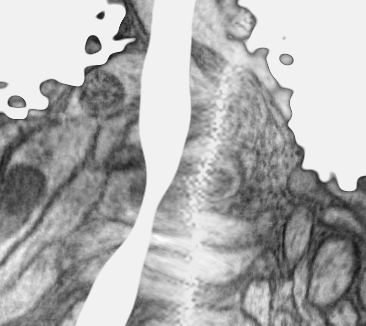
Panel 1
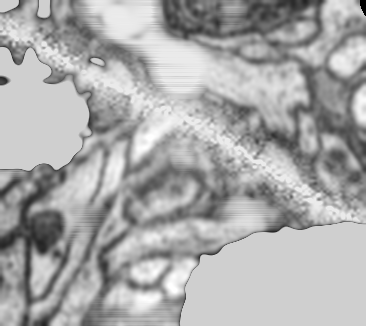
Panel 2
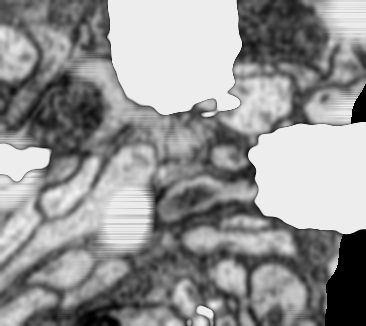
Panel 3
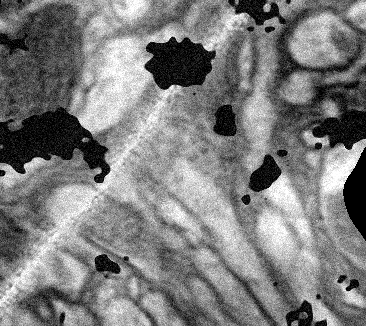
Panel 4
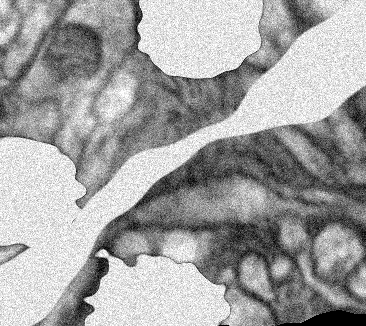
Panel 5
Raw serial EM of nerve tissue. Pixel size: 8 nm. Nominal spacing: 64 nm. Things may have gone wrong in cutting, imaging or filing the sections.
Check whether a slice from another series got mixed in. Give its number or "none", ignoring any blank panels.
none

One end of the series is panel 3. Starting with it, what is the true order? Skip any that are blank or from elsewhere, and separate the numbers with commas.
3, 4, 5, 2, 1

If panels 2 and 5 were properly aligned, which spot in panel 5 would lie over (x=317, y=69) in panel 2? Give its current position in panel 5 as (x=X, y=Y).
(x=305, y=6)

